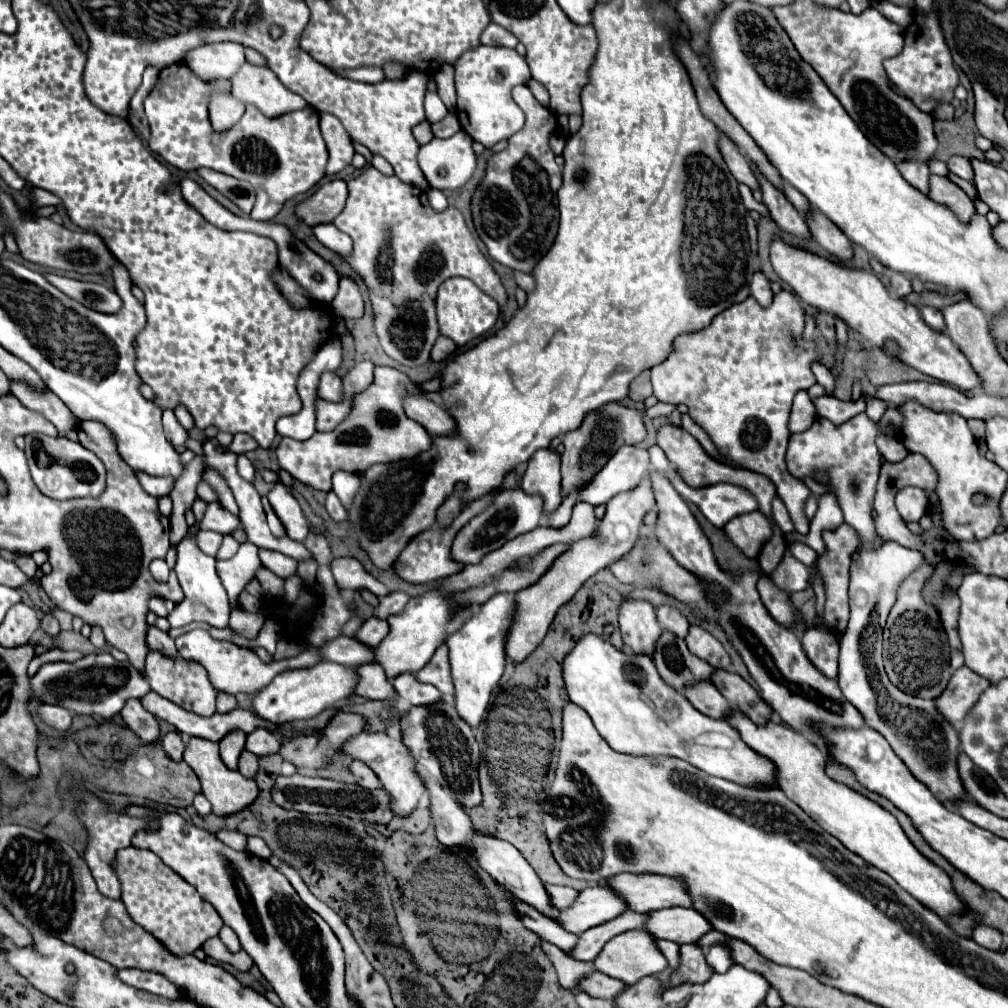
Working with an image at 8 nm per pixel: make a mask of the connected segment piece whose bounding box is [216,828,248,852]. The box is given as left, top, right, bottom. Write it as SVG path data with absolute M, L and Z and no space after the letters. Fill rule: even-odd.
M224 828L220 834L216 834L224 844L228 844L230 848L234 850L248 850L248 838L242 834L242 832L236 832L236 830L228 830Z

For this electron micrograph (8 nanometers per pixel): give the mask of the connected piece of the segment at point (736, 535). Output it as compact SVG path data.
M762 512L736 516L724 526L724 530L730 540L750 558L758 554L758 548L762 548L764 538L771 538L773 534L772 524L768 518L764 518Z

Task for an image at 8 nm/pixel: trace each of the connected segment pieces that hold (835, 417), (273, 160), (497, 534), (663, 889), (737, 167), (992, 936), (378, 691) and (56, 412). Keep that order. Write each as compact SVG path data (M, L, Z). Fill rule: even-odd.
M828 394L814 398L812 404L814 404L818 416L824 416L824 418L828 418L828 420L834 422L834 424L842 424L842 422L850 420L852 416L856 416L858 412L862 412L862 410L866 408L864 398L844 402L844 400L840 400L840 398L828 396Z
M172 64L160 72L158 84L144 100L152 136L148 146L168 164L180 170L196 170L200 166L248 180L256 188L256 204L250 212L254 220L272 220L288 198L308 192L324 178L328 150L320 134L320 114L306 106L278 118L266 118L256 108L246 114L228 132L214 132L208 120L208 104L212 94L228 92L230 80L200 80L186 64Z
M512 488L512 490L500 490L492 502L482 514L474 516L454 538L452 544L452 558L462 564L476 564L480 556L500 548L508 540L526 534L534 530L540 524L542 518L542 498L540 496L530 496L522 488Z
M618 874L608 878L610 886L620 892L630 910L652 912L672 906L692 906L692 894L684 888L684 880L652 874Z
M720 134L720 152L730 168L730 172L734 174L734 178L746 186L750 186L750 190L760 190L760 184L750 168L750 162L740 154L740 150L734 146L732 140L728 140L726 136Z
M976 926L976 930L972 932L972 938L990 950L998 950L1002 946L1002 934L990 926Z
M364 664L360 668L356 668L356 672L360 674L360 682L356 686L356 694L358 696L368 696L372 700L388 700L388 698L396 698L396 690L392 688L392 682L388 680L384 668L380 668L380 664Z
M10 380L10 392L26 406L40 414L44 414L54 426L58 434L65 436L69 431L76 430L78 420L62 400L44 388L44 392L36 392L36 388L28 388L28 384L20 384L20 380Z

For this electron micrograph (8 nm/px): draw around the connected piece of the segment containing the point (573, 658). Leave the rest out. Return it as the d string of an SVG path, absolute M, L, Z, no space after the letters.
M584 636L564 658L568 698L584 708L602 738L616 750L634 756L674 756L710 776L748 788L778 788L776 766L748 748L736 728L700 714L682 694L668 688L648 656L626 656L598 636Z

